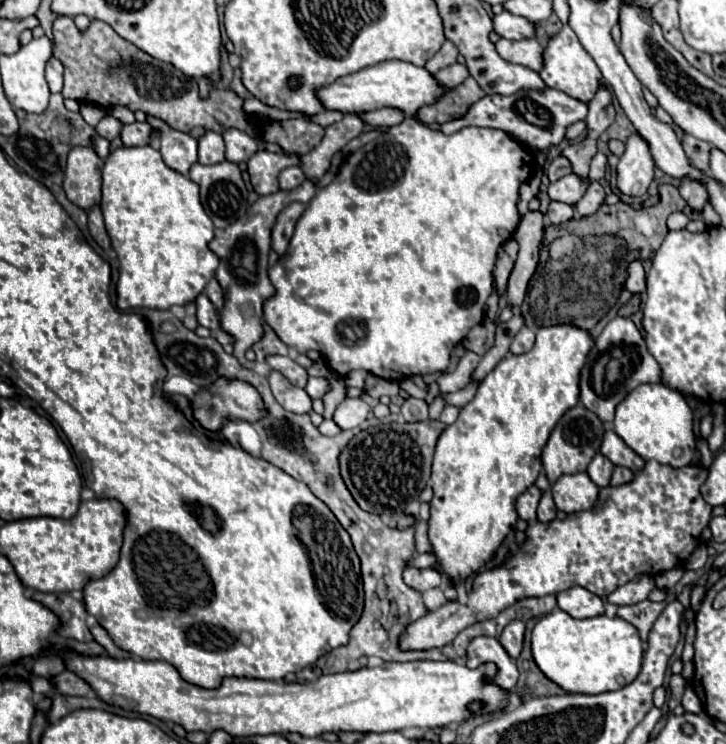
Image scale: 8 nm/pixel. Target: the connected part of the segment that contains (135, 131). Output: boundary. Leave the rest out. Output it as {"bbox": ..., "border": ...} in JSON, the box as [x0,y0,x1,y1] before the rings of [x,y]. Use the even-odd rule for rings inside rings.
{"bbox":[123,123,151,147],"border":[[[129,123],[129,125],[123,125],[123,145],[125,147],[133,147],[133,145],[147,145],[151,141],[151,125],[149,123]]]}

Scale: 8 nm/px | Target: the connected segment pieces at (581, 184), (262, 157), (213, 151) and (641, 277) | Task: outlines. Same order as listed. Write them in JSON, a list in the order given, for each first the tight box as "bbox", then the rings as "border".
[{"bbox":[549,173,589,205],"border":[[[571,173],[571,175],[565,175],[549,185],[549,197],[553,201],[577,205],[577,201],[585,195],[587,187],[589,187],[587,179],[581,179],[577,173]]]},{"bbox":[247,151,297,195],"border":[[[257,151],[247,161],[247,173],[251,177],[251,185],[257,195],[271,195],[279,191],[277,177],[281,169],[297,165],[297,155],[277,155],[269,151]]]},{"bbox":[199,131,225,165],"border":[[[205,131],[199,139],[199,163],[215,165],[225,159],[225,141],[215,131]]]},{"bbox":[625,261,647,293],"border":[[[633,261],[629,265],[629,277],[625,281],[625,289],[631,293],[645,293],[647,279],[645,279],[645,269],[639,261]]]}]

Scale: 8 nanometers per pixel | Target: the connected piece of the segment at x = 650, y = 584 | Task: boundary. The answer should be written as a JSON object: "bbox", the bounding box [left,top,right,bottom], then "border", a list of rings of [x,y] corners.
{"bbox":[609,577,655,605],"border":[[[639,577],[635,581],[629,581],[621,587],[617,587],[611,595],[609,595],[609,603],[613,605],[633,605],[639,601],[645,601],[647,595],[655,589],[655,581],[653,577]]]}

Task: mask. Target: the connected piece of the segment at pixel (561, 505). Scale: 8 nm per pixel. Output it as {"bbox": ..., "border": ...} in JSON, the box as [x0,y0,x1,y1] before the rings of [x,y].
{"bbox":[553,473,599,513],"border":[[[587,473],[563,475],[553,487],[553,501],[563,513],[589,511],[599,499],[599,487],[589,479]]]}

